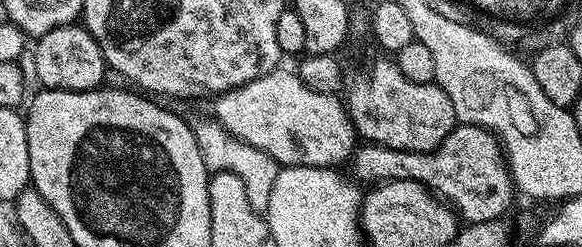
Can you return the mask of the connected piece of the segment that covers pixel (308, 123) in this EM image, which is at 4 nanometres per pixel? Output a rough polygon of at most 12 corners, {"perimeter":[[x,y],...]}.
{"perimeter":[[279,66],[213,101],[213,119],[280,166],[345,165],[337,95]]}

